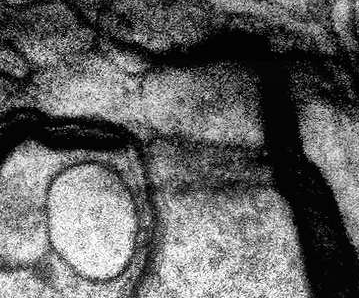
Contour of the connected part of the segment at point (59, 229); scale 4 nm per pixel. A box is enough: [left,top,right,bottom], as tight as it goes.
[46,163,142,280]

